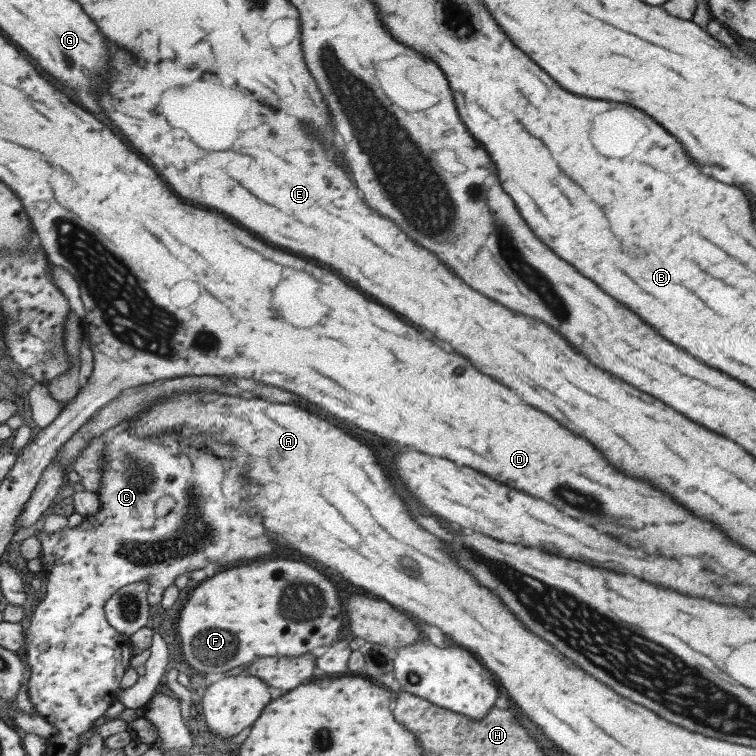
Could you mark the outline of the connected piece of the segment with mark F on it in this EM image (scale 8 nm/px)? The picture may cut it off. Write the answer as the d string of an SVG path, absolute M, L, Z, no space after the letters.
M255 559L253 562L249 562L247 566L236 566L223 570L223 572L216 572L213 576L207 576L207 580L202 580L191 592L191 595L187 598L183 604L181 611L179 611L179 617L177 618L177 624L175 624L175 630L179 634L180 649L182 652L183 661L186 666L192 671L197 673L212 673L213 675L220 676L221 674L239 666L241 664L249 664L256 659L261 659L266 656L297 656L302 655L305 652L313 650L316 646L322 644L333 644L339 635L339 630L344 626L345 612L343 604L339 603L339 596L335 587L323 574L315 567L307 566L303 562L293 562L293 560L261 560Z

